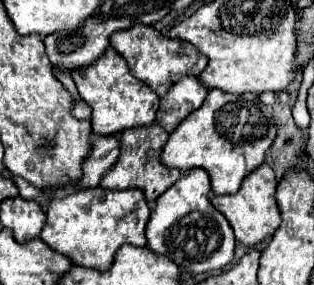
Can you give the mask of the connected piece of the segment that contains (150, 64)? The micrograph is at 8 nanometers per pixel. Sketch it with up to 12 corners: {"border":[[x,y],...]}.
{"border":[[136,24],[110,44],[160,98],[208,64],[192,44]]}

